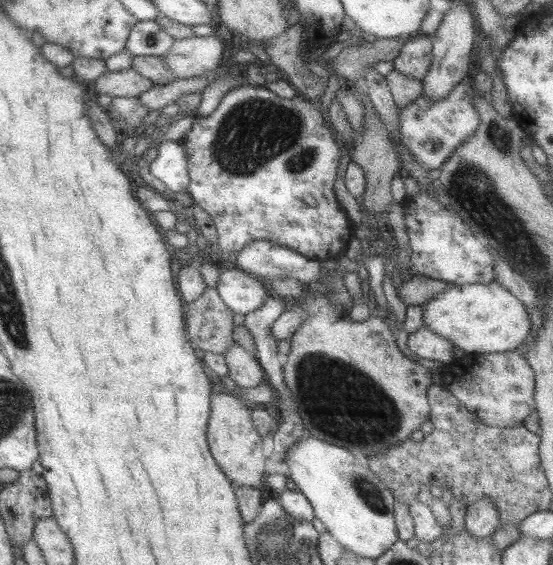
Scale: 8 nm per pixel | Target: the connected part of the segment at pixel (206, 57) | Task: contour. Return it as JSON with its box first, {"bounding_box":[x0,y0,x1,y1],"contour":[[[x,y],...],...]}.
{"bounding_box":[164,36,225,80],"contour":[[[193,36],[178,39],[164,56],[177,80],[201,77],[221,65],[225,45],[219,37]]]}

